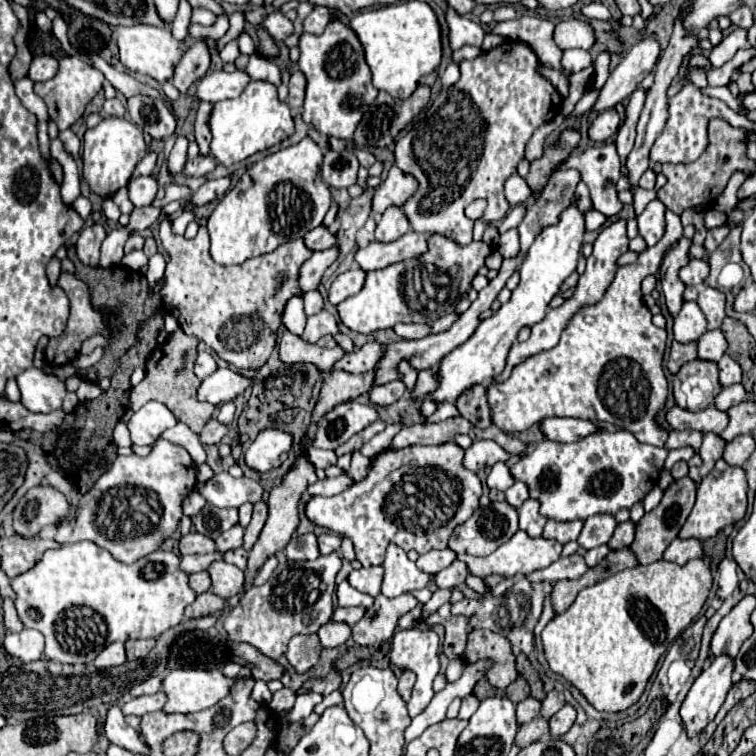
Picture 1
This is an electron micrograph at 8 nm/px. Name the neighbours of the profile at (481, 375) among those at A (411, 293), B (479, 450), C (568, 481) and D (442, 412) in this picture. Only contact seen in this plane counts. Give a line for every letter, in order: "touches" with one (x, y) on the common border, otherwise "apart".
A: apart
B: apart
C: apart
D: touches (445, 402)

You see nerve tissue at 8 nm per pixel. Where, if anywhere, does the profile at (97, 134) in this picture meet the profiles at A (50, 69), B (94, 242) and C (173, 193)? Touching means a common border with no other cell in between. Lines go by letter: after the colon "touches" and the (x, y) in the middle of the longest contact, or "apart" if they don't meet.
A: apart
B: apart
C: apart

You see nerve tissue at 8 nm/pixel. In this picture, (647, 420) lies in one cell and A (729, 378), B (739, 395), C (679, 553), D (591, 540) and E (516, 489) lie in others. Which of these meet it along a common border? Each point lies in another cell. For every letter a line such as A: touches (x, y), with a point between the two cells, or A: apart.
A: apart
B: apart
C: apart
D: apart
E: apart

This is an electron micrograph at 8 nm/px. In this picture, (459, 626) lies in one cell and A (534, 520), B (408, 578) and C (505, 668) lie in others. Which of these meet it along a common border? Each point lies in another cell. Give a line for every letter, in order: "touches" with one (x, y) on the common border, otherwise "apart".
A: apart
B: apart
C: touches (465, 644)

